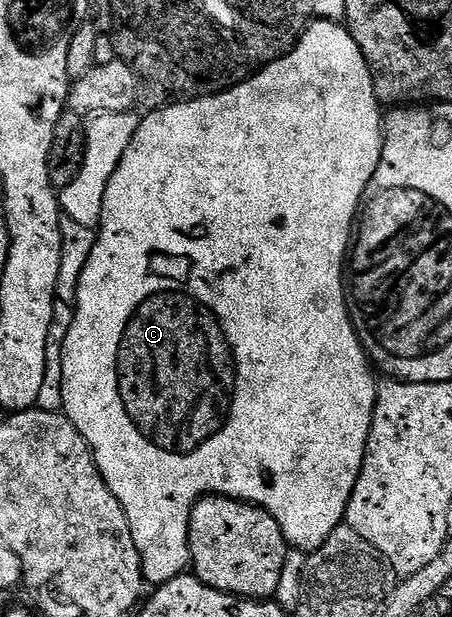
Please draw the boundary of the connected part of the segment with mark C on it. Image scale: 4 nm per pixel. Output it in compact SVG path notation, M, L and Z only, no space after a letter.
M315 19L302 33L300 43L295 46L289 56L272 62L269 68L262 69L260 74L250 76L246 79L246 83L238 85L236 90L220 92L213 98L193 100L193 102L184 102L183 104L169 104L167 108L147 111L145 113L147 116L143 115L139 119L138 129L132 140L128 142L124 156L120 158L116 174L112 174L112 178L104 190L102 219L98 221L94 244L91 246L86 265L83 266L82 273L76 281L78 289L74 292L74 298L72 297L74 317L71 320L67 336L62 342L61 411L70 421L71 427L82 436L86 445L89 446L94 455L94 465L98 468L102 481L108 486L110 493L118 499L124 510L126 521L130 527L128 540L136 553L136 559L142 569L143 581L147 585L166 584L172 578L181 576L187 571L190 512L194 509L194 503L201 500L203 496L227 496L229 500L243 500L246 504L261 508L263 512L267 512L277 522L287 545L303 554L316 551L343 523L346 503L350 500L350 493L354 491L358 474L362 469L362 454L367 434L370 432L370 419L374 417L374 402L379 386L379 381L374 380L375 373L372 371L372 365L366 351L362 349L362 344L354 332L354 324L346 312L346 293L344 291L344 261L347 259L348 249L352 244L352 229L355 227L356 217L360 212L362 195L366 192L366 186L380 162L380 154L382 153L384 116L381 111L378 113L378 108L380 109L380 101L374 94L370 70L367 68L354 39L341 23Z

